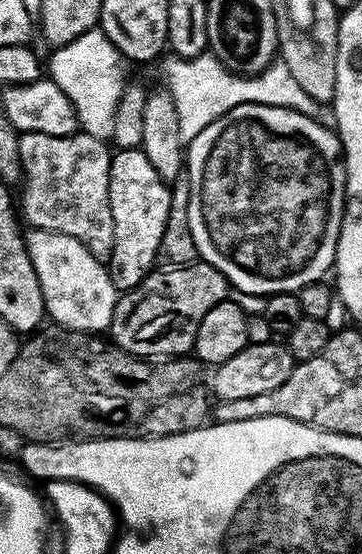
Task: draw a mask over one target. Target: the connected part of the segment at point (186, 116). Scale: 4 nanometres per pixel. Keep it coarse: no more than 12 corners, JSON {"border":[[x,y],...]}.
{"border":[[208,52],[169,56],[164,89],[179,140],[239,104],[317,118],[322,103],[274,60],[261,74],[231,73]]}

